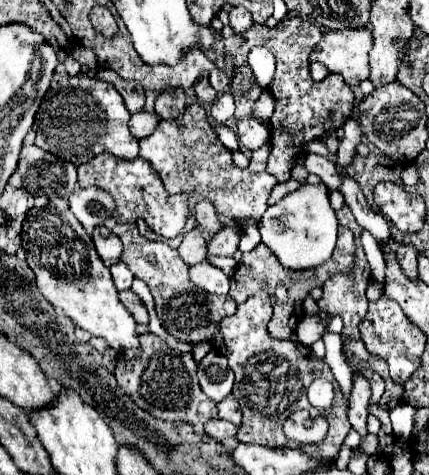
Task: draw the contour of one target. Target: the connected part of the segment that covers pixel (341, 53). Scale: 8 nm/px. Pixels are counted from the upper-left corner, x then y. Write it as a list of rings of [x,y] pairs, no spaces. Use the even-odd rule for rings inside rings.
[[[368,28],[326,30],[310,54],[310,62],[324,64],[330,72],[342,74],[348,86],[358,86],[368,78],[368,52],[372,32]]]

